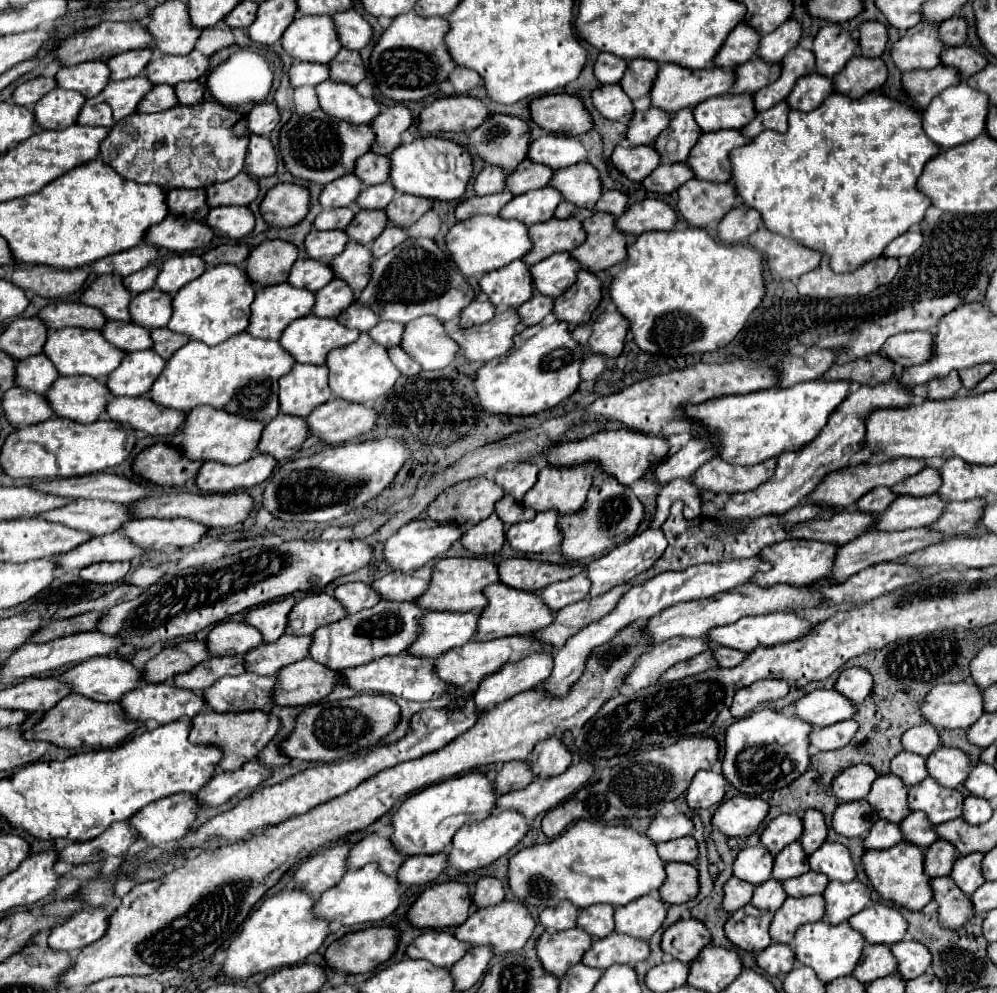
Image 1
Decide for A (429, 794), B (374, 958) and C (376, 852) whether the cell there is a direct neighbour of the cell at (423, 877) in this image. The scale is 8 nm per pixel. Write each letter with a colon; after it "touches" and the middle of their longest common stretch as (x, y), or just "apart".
A: touches (425, 854)
B: apart
C: touches (399, 867)

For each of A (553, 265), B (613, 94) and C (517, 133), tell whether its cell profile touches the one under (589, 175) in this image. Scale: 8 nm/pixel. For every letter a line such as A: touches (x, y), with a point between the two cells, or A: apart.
A: apart
B: apart
C: apart

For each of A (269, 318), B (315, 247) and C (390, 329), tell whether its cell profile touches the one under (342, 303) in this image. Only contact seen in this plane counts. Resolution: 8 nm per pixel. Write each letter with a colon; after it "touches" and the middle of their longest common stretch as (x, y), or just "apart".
A: touches (313, 302)
B: apart
C: apart

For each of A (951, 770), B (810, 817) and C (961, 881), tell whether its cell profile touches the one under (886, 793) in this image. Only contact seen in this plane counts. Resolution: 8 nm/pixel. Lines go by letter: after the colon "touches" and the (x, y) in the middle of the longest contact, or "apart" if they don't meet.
A: apart
B: apart
C: apart

